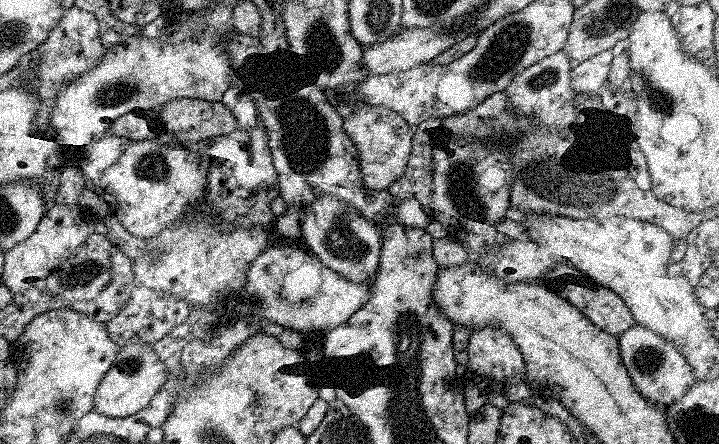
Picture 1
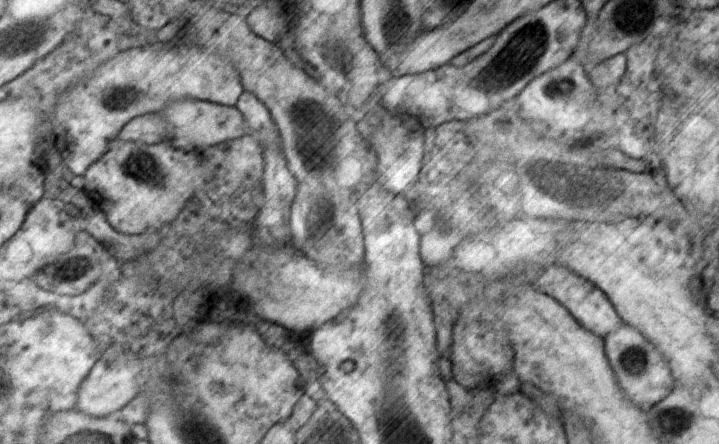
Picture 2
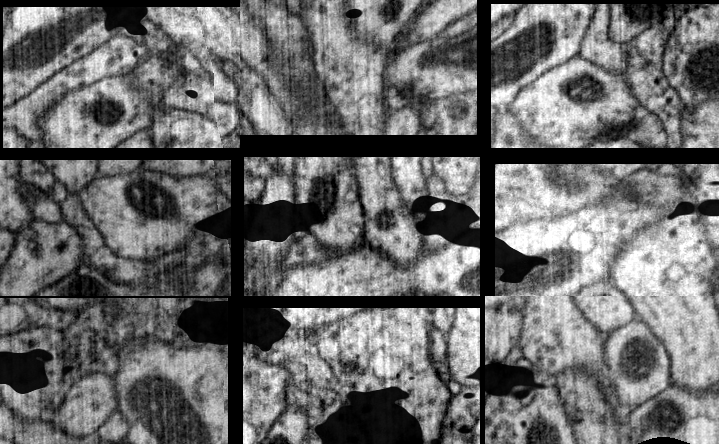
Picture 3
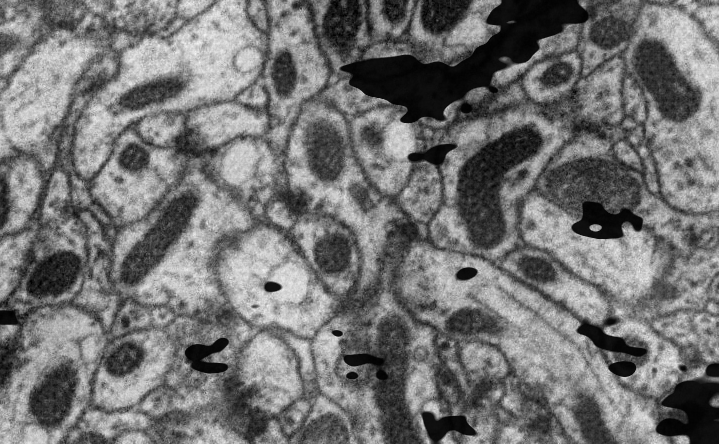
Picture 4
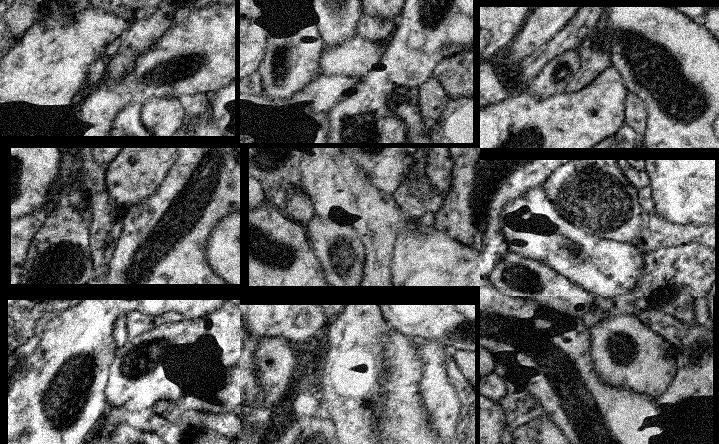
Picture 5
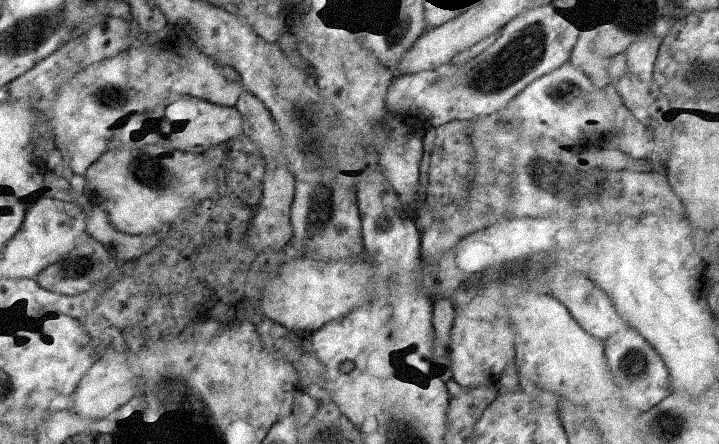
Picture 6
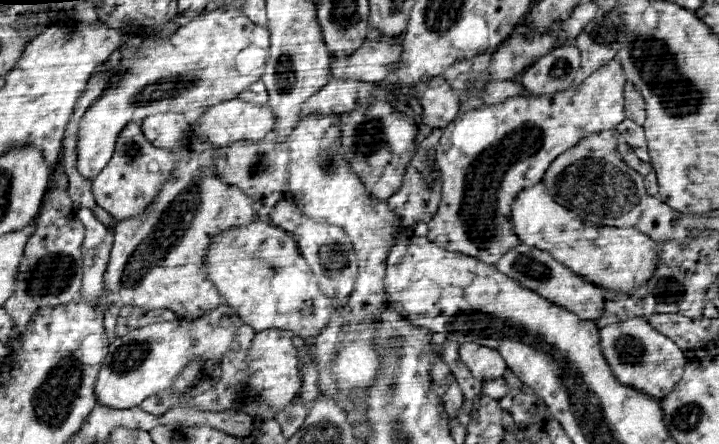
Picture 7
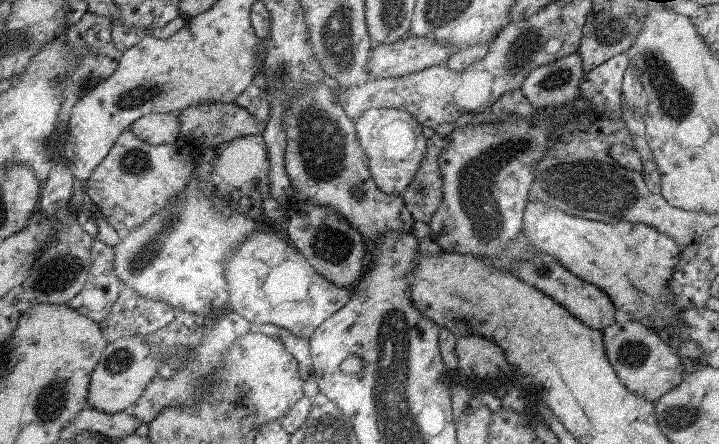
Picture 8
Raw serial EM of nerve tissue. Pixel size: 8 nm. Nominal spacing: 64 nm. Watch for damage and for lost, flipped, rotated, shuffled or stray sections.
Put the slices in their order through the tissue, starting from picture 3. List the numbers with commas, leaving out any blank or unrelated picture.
3, 6, 2, 1, 8, 4, 7, 5

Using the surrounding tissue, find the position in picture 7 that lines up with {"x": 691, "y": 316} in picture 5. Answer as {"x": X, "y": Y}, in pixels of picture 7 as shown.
{"x": 698, "y": 317}

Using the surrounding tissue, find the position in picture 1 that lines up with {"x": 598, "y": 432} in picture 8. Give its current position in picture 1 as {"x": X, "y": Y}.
{"x": 613, "y": 435}

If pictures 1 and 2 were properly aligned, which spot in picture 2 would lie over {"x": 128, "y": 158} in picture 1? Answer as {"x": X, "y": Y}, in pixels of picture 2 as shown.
{"x": 113, "y": 155}

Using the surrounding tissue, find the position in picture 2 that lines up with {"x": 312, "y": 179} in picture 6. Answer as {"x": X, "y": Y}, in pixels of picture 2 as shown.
{"x": 312, "y": 179}

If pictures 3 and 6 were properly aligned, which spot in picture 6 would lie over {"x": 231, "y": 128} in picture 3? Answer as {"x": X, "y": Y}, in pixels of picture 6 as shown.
{"x": 230, "y": 134}

